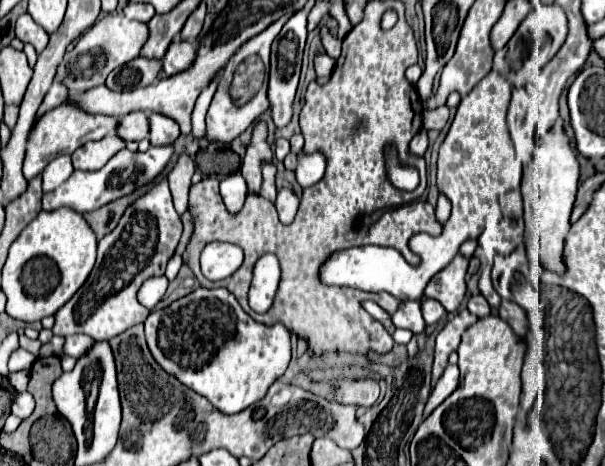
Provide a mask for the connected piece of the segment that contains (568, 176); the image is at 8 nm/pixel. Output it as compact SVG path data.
M559 118L555 126L547 132L547 136L543 136L541 142L537 144L531 160L531 170L527 170L525 178L521 180L527 228L537 238L543 266L555 272L563 272L561 252L563 252L565 234L571 226L569 218L575 204L577 184L579 184L579 162L569 144L569 136L565 134L563 120Z

